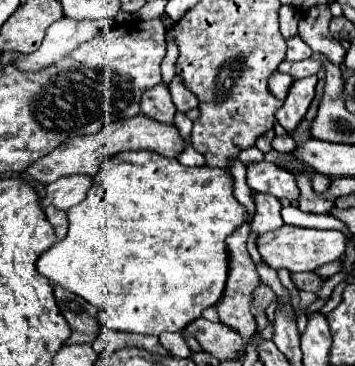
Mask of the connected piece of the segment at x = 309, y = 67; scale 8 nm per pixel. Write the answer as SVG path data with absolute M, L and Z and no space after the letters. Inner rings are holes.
M305 59L305 61L297 61L297 63L283 61L283 63L279 65L279 71L291 75L293 79L303 79L303 77L315 75L315 73L319 71L319 67L321 67L321 63L315 61L315 59Z

